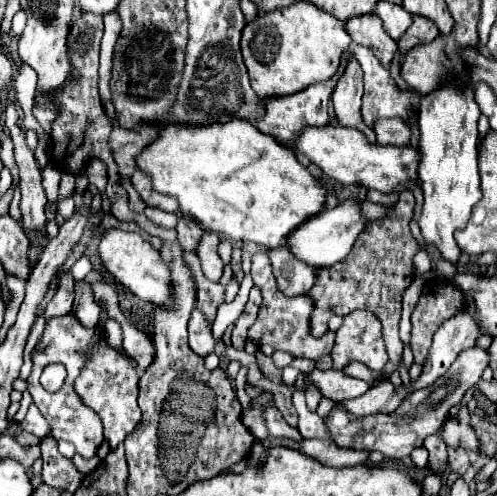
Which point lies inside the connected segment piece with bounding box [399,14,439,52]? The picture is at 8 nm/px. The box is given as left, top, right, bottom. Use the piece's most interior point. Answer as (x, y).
(422, 31)

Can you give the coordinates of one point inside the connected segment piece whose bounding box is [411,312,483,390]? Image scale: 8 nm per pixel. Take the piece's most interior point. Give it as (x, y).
(459, 333)

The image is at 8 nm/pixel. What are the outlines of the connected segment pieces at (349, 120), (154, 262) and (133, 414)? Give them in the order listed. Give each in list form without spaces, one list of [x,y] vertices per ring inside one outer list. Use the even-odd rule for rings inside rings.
[[[351,56],[345,66],[345,74],[337,80],[337,86],[333,90],[333,110],[341,126],[365,132],[368,140],[376,144],[375,132],[361,120],[361,96],[363,96],[363,72],[355,56]]]
[[[107,228],[107,230],[103,230],[103,236],[99,240],[97,250],[99,250],[99,256],[103,260],[105,270],[111,276],[115,276],[115,280],[119,280],[119,284],[129,288],[139,298],[145,298],[145,300],[153,302],[155,306],[159,306],[159,304],[171,306],[171,298],[173,298],[171,272],[163,264],[159,252],[139,232]]]
[[[105,338],[101,346],[89,352],[89,364],[81,370],[81,376],[75,380],[77,394],[101,416],[105,440],[111,444],[111,450],[115,450],[141,420],[141,410],[137,406],[137,382],[139,374],[131,368],[131,362],[117,354],[113,348],[109,348]]]

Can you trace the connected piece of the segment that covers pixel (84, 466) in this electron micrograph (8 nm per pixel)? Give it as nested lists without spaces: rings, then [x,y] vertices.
[[[78,453],[74,455],[72,461],[75,464],[76,468],[84,475],[87,475],[94,471],[101,463],[101,459],[97,455],[90,459],[85,459]]]

